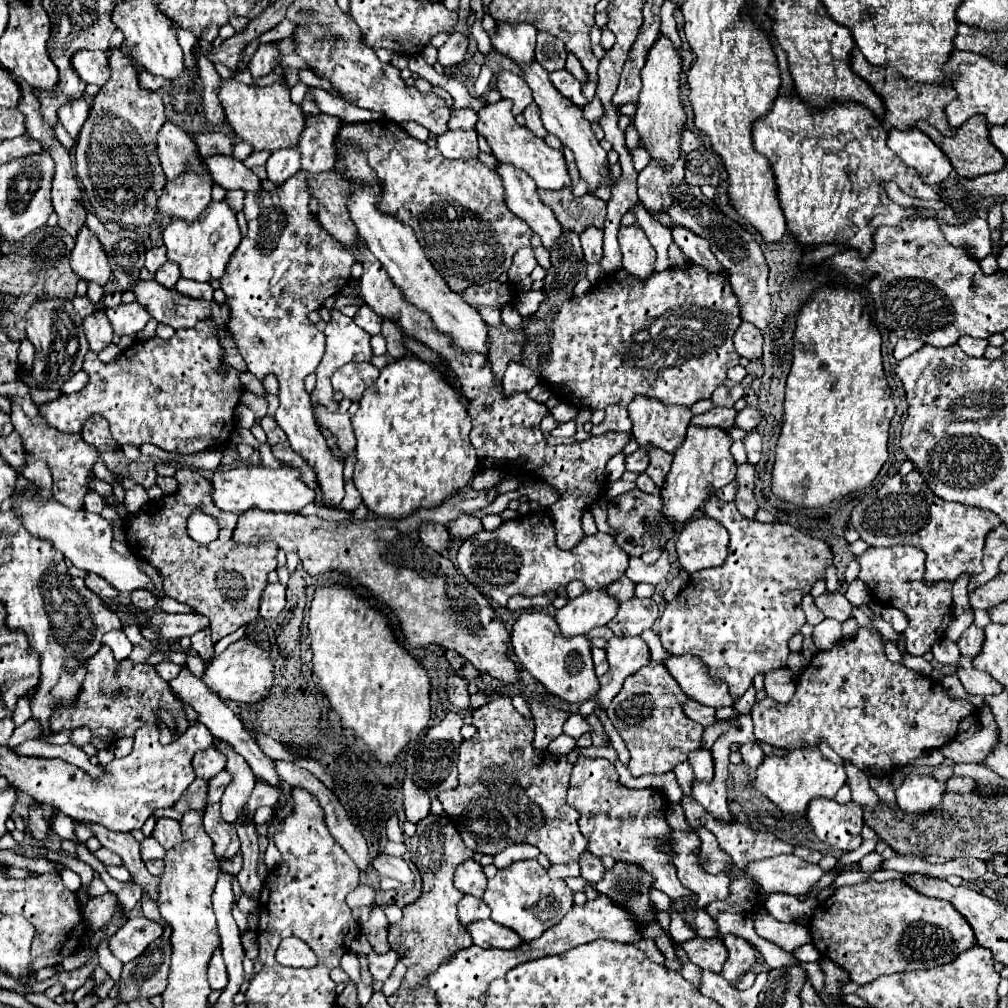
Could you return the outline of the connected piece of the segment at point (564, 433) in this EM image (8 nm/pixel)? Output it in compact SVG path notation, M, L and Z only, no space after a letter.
M576 420L558 424L550 434L552 434L552 436L562 436L562 438L574 438L574 434L576 434Z

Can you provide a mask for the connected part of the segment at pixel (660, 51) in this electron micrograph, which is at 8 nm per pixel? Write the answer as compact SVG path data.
M664 36L658 38L654 48L648 52L648 60L642 68L642 96L638 100L638 110L634 114L634 126L638 130L642 148L648 150L654 162L664 166L674 166L680 158L680 132L686 120L680 104L680 70L682 60L674 50L672 42Z

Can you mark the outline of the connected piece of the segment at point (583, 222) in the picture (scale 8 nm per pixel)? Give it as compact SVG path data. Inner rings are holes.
M570 188L540 190L540 198L550 206L563 230L584 232L588 226L604 228L606 202L592 194L575 197Z

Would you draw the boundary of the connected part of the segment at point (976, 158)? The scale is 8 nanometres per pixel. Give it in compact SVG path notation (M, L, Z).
M978 114L978 116L972 116L970 120L966 120L966 124L962 124L960 128L954 130L952 136L942 136L938 130L934 130L930 124L926 122L916 122L916 128L924 134L928 134L936 146L942 148L942 152L950 158L954 170L958 176L964 176L964 178L974 178L974 176L980 176L980 174L988 174L988 172L998 172L1004 168L1004 156L990 144L988 140L988 122L986 122L986 116Z

